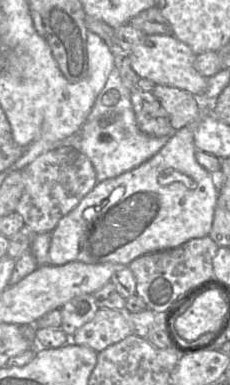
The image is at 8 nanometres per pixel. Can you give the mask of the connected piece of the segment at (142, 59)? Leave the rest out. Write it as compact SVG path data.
M146 35L128 55L130 65L139 78L151 80L156 85L176 87L193 96L201 96L206 89L207 78L194 68L196 55L173 35Z

